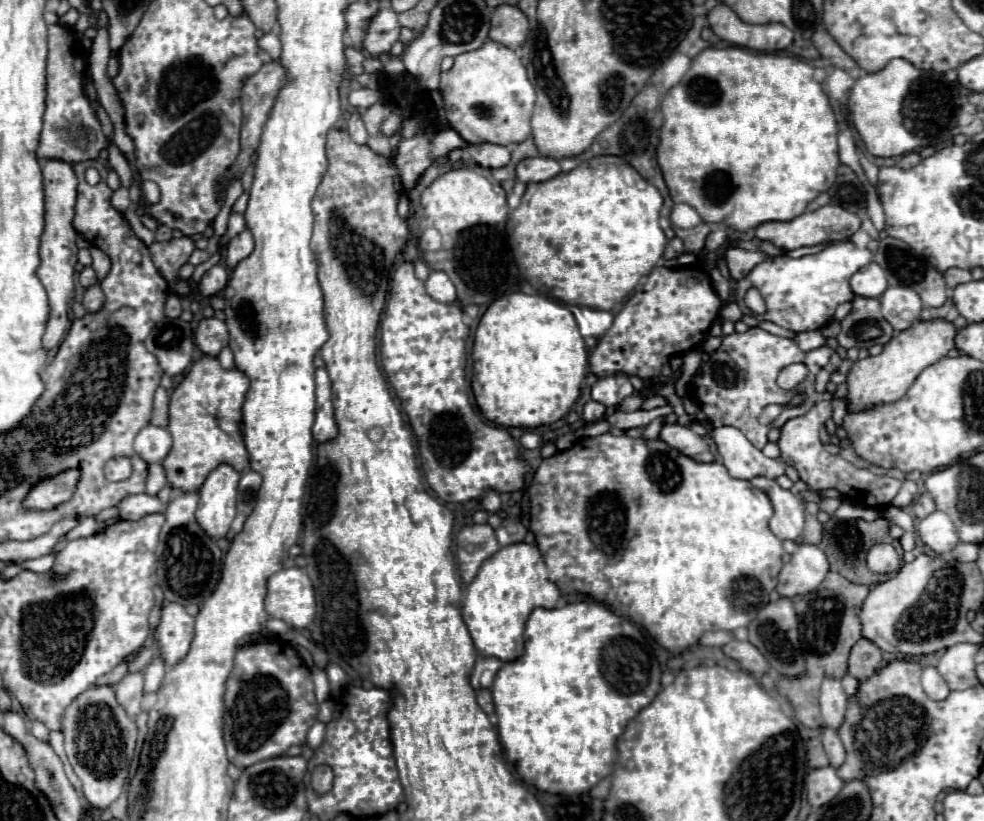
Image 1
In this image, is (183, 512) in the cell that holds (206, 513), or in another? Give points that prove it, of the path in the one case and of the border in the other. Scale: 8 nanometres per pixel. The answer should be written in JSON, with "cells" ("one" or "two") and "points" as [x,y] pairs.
{"cells":"two","points":[[198,492],[199,502],[195,519],[199,527],[209,537],[218,540]]}

